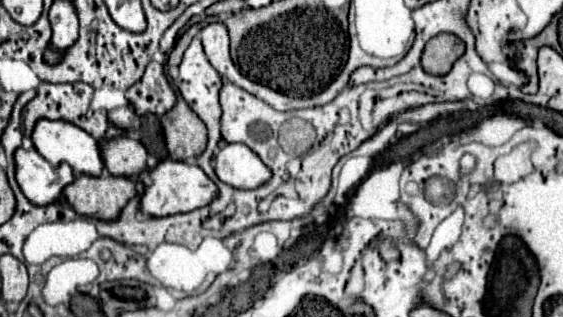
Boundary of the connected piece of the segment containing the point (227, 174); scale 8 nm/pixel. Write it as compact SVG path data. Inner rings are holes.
M223 144L215 156L215 172L221 182L239 190L255 190L271 180L271 170L245 144Z

